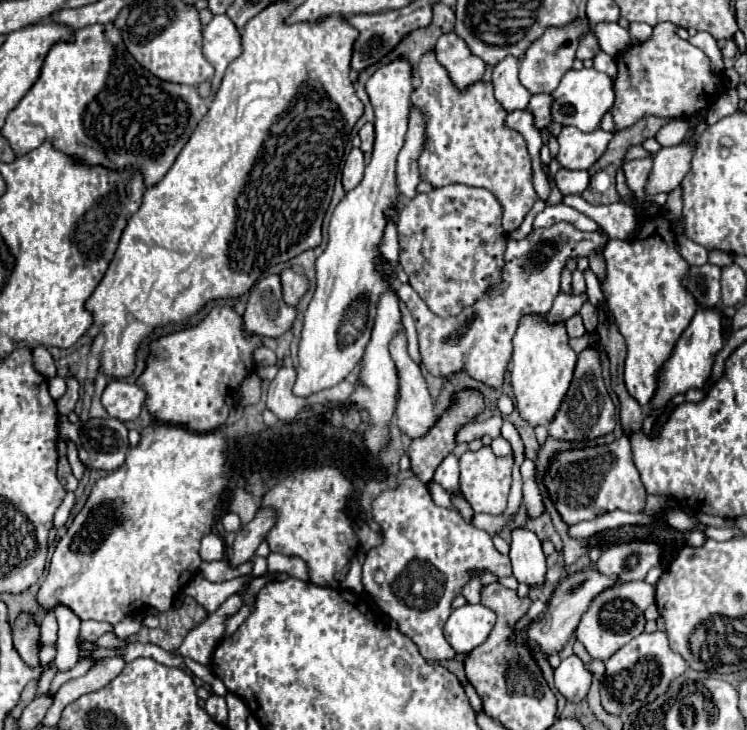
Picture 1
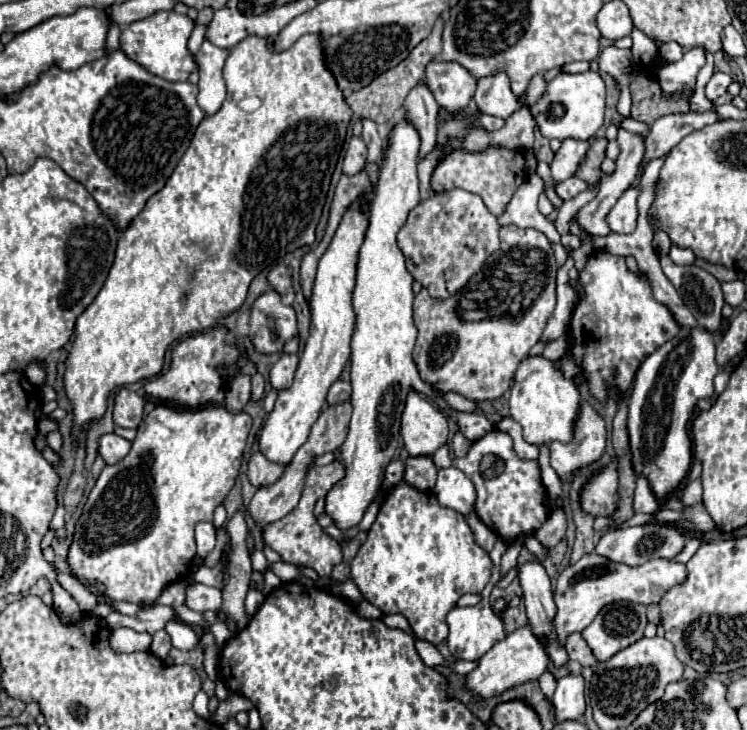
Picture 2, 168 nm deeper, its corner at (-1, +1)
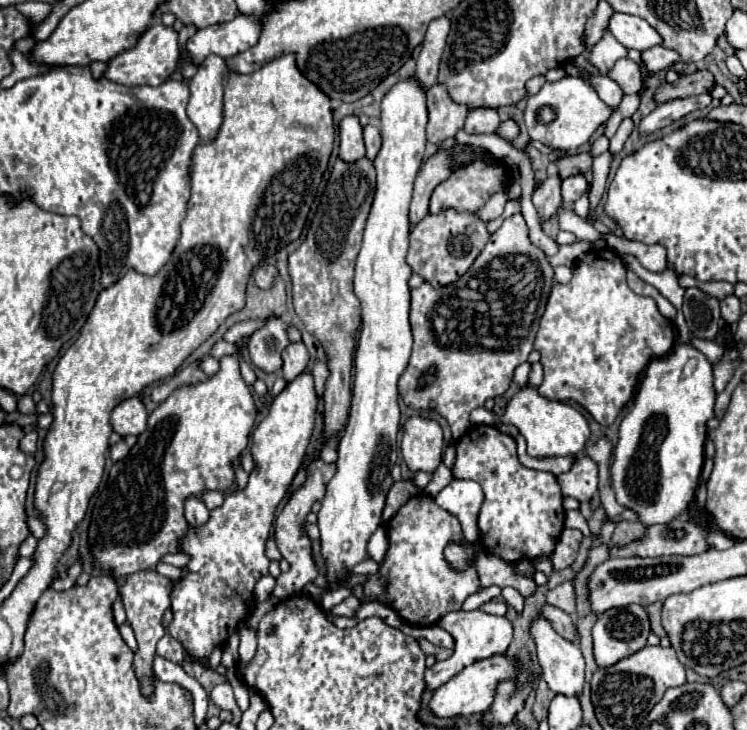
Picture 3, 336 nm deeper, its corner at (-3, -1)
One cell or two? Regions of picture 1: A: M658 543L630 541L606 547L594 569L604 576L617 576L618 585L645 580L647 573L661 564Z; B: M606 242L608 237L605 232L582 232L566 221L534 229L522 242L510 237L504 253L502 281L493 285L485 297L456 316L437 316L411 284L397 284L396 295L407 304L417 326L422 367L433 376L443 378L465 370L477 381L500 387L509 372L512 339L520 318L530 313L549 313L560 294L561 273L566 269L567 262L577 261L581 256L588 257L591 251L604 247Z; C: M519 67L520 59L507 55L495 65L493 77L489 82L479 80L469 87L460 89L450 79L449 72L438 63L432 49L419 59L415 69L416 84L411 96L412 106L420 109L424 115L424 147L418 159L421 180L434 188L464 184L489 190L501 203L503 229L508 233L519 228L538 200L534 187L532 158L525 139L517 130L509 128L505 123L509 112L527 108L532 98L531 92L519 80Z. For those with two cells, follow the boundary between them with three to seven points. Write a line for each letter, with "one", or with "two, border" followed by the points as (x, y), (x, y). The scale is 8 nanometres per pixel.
A: one
B: one
C: two, border (490, 80), (495, 99), (508, 112)

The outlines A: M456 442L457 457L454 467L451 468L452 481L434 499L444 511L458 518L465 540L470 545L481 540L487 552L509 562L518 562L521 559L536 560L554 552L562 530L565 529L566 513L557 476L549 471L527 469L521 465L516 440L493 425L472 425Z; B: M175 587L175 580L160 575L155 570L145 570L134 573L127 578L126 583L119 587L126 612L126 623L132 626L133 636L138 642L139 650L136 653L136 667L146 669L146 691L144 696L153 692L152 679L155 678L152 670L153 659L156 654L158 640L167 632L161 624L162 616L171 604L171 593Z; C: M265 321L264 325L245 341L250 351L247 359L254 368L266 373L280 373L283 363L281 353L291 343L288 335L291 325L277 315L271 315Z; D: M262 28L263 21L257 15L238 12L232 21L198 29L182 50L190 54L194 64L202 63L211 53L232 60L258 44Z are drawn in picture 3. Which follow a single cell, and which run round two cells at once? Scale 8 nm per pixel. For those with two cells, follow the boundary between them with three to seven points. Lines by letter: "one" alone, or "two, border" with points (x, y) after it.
A: two, border (453, 478), (474, 480), (482, 490), (483, 500), (477, 517), (480, 539)
B: one
C: one
D: one

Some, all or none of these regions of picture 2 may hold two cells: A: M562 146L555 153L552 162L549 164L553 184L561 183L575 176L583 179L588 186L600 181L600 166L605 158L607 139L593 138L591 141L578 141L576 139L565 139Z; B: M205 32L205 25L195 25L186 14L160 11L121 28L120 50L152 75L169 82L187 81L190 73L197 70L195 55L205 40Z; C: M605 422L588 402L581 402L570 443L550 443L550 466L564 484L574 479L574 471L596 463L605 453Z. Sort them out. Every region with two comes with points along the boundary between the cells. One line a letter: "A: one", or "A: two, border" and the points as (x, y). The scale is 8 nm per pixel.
A: two, border (590, 141), (588, 149), (575, 169), (575, 175)
B: two, border (195, 25), (187, 38), (186, 44), (187, 50), (194, 57)
C: one

